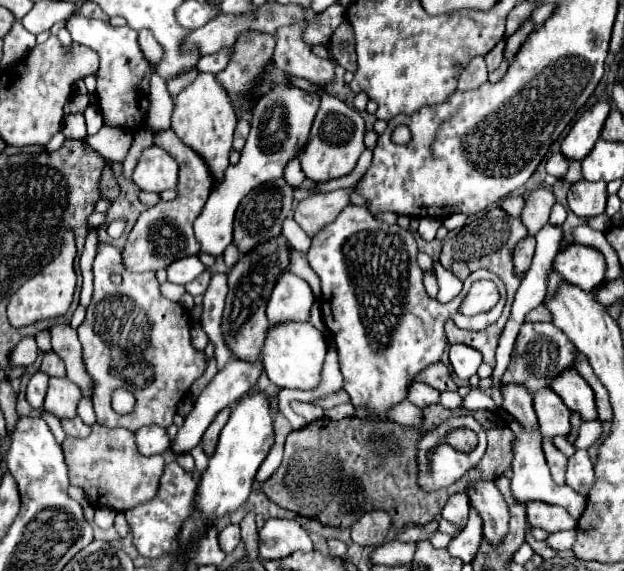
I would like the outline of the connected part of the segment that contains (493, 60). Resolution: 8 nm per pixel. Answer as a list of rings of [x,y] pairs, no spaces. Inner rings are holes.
[[[501,39],[501,43],[497,43],[487,55],[485,55],[485,63],[487,63],[487,69],[489,71],[495,71],[501,61],[503,61],[503,47],[505,47],[505,39]]]

